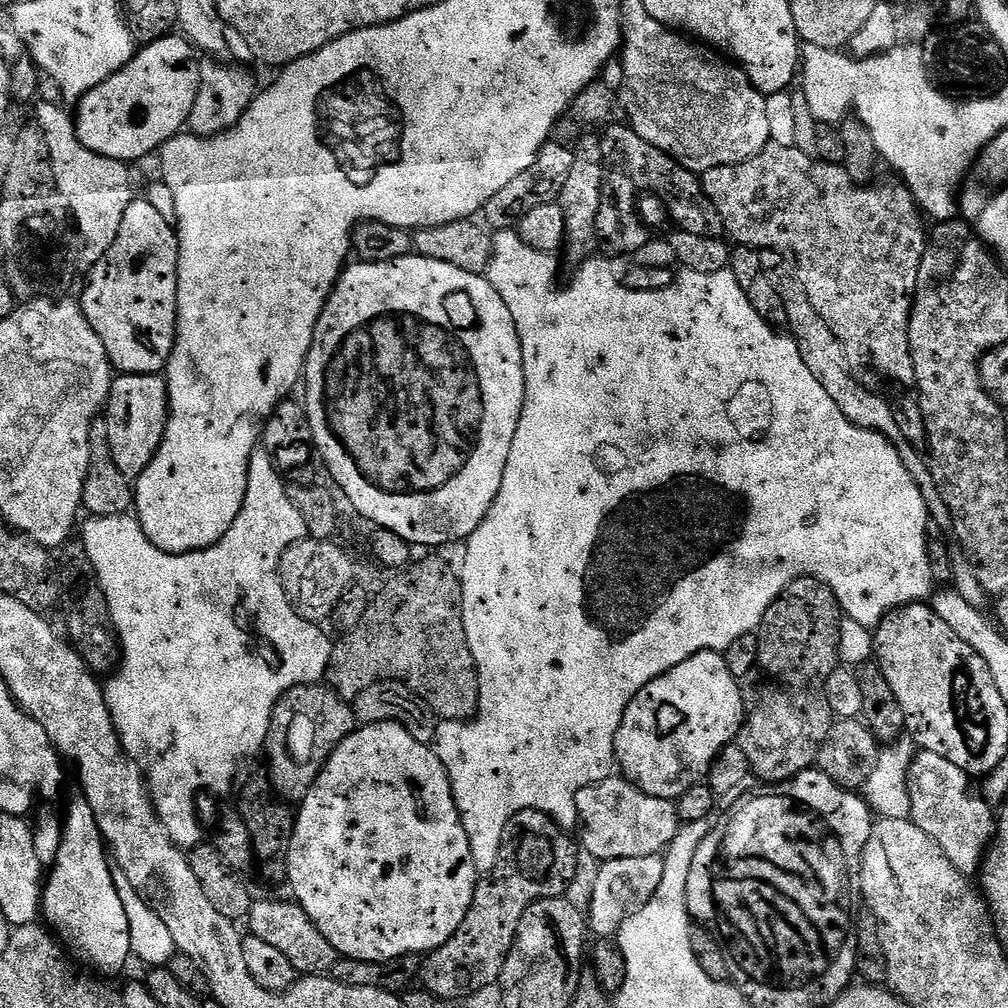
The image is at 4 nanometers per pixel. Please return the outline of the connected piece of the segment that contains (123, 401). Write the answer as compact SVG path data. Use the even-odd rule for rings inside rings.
M120 374L113 379L106 405L106 419L110 426L110 450L118 470L135 478L150 466L162 446L168 425L168 381L163 375Z

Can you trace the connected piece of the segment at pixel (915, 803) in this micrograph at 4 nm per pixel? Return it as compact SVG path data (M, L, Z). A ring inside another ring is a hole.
M917 751L909 766L908 790L910 817L931 840L950 858L950 862L966 877L979 873L984 857L994 839L998 823L993 805L983 795L972 793L967 772L958 770L954 762L946 762L933 752Z

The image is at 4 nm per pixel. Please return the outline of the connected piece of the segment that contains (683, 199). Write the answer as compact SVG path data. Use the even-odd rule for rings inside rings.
M621 122L603 129L600 145L604 151L604 185L602 186L602 206L598 206L596 223L596 243L605 257L631 257L638 246L646 246L650 239L649 229L640 221L636 202L641 194L657 196L664 203L671 223L679 231L699 236L725 235L722 214L712 208L712 203L704 197L701 177L684 168L670 154L650 146L627 123Z

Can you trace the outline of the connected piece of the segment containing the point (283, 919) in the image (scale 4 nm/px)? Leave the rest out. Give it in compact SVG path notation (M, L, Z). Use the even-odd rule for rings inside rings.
M257 899L246 917L247 931L251 935L262 938L262 942L267 942L269 946L274 946L294 966L297 974L304 976L322 976L331 973L336 965L338 953L334 946L330 946L330 941L314 922L295 902L287 904L284 900L260 900Z

